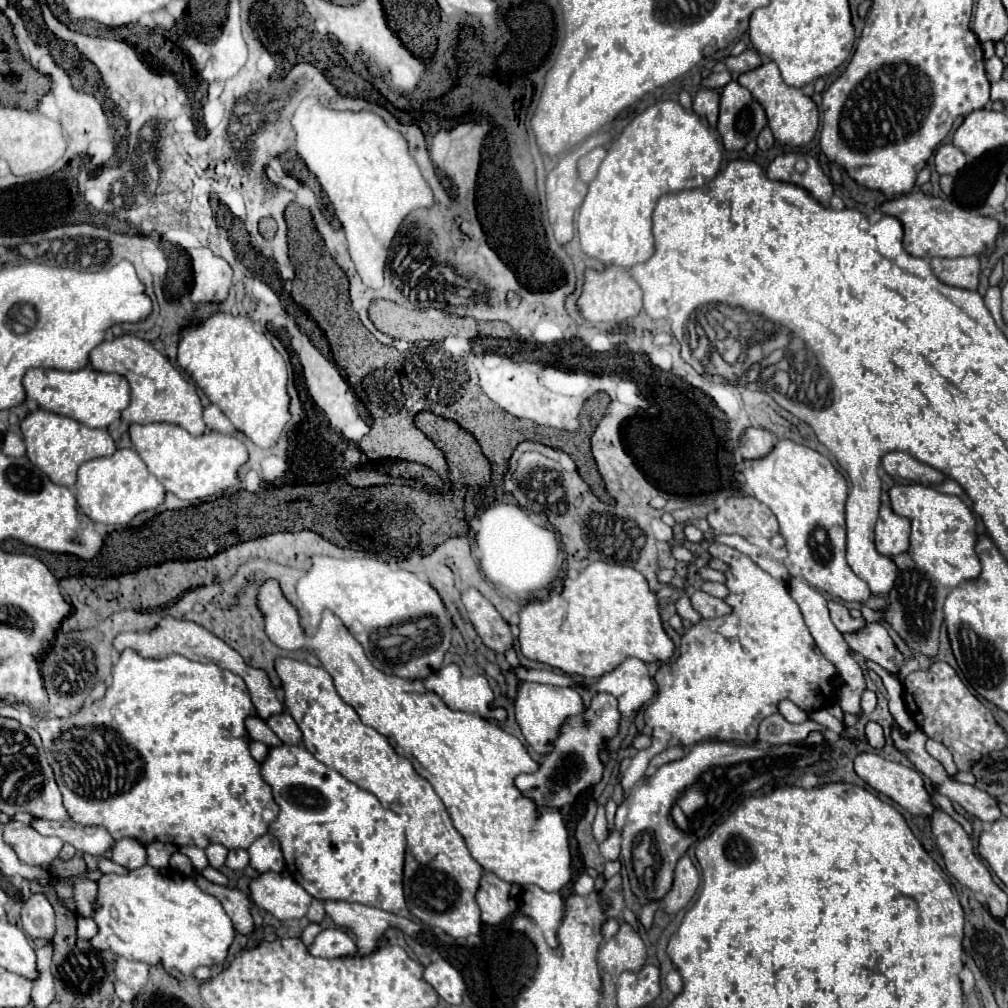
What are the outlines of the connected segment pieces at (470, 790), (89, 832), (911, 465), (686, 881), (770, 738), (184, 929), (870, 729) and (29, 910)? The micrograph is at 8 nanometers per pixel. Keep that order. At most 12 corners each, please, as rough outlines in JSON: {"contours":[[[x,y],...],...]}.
{"contours":[[[278,580],[256,606],[338,696],[410,758],[472,858],[558,892],[562,814],[514,786],[516,736],[374,668],[330,610],[308,634]],[[32,820],[44,836],[102,856],[114,838],[102,826],[70,820]],[[888,452],[882,466],[890,476],[940,484],[944,474],[906,452]],[[692,860],[676,864],[674,884],[662,898],[664,912],[676,914],[692,900],[700,878]],[[780,714],[762,720],[758,738],[768,744],[792,744],[812,730],[812,720],[790,724]],[[146,864],[96,884],[94,948],[190,976],[234,924]],[[878,722],[864,728],[866,742],[882,750],[886,744],[884,730]],[[44,894],[22,908],[24,932],[54,938],[54,908]]]}

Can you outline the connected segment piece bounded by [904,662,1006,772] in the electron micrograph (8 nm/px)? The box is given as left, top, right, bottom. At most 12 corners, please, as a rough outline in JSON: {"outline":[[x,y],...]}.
{"outline":[[954,668],[904,678],[920,730],[958,770],[1006,744],[992,712]]}

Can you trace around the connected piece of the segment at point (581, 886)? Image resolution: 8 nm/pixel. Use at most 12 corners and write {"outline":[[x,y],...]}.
{"outline":[[578,874],[574,880],[576,894],[592,892],[594,878]]}

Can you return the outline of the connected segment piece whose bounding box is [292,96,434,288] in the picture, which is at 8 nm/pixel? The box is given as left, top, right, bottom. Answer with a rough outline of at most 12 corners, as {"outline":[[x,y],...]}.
{"outline":[[304,98],[296,152],[384,286],[394,234],[434,194],[370,110]]}

